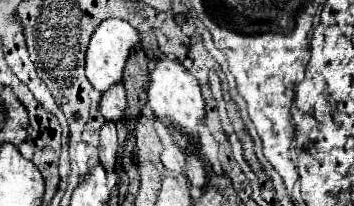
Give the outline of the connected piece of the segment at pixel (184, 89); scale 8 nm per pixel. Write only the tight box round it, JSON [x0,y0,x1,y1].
[149,57,205,143]

